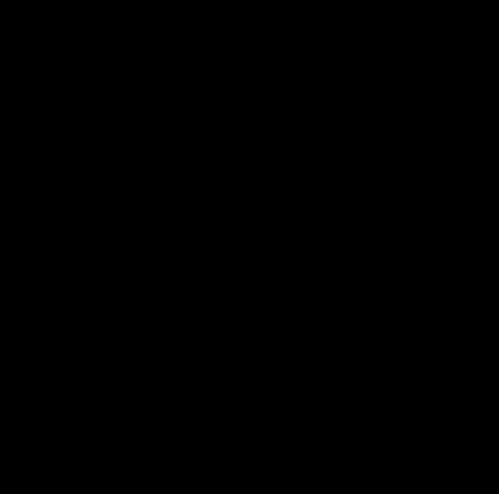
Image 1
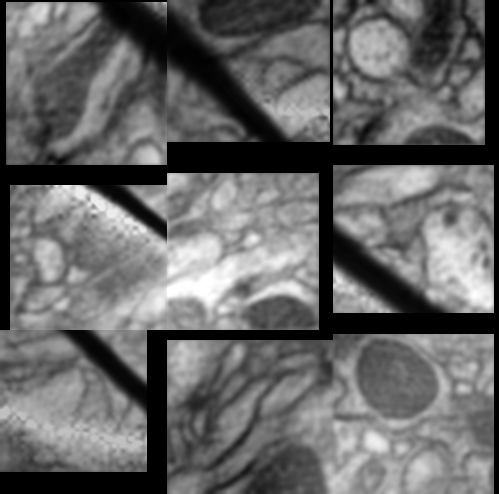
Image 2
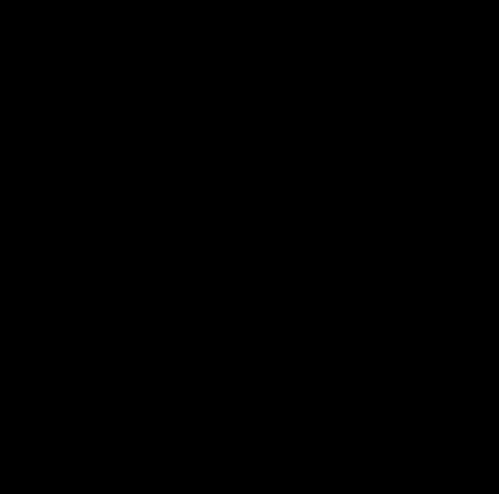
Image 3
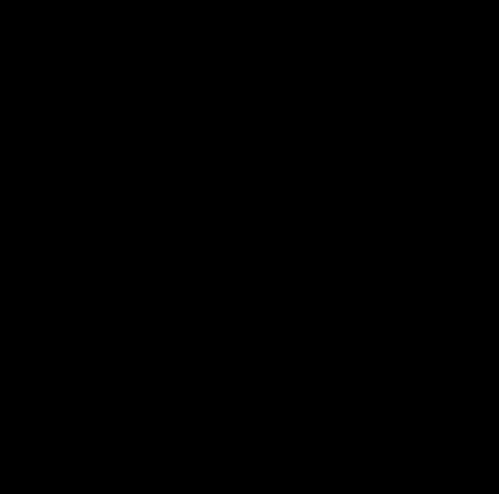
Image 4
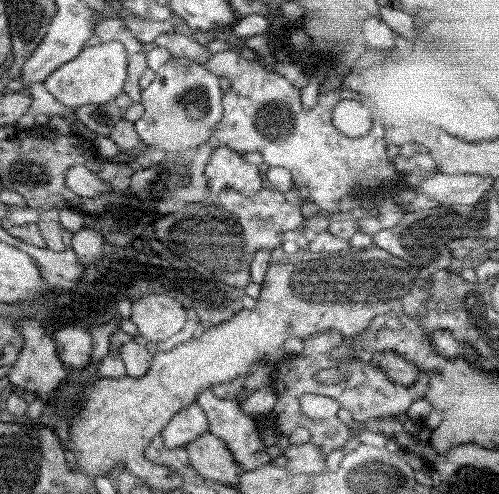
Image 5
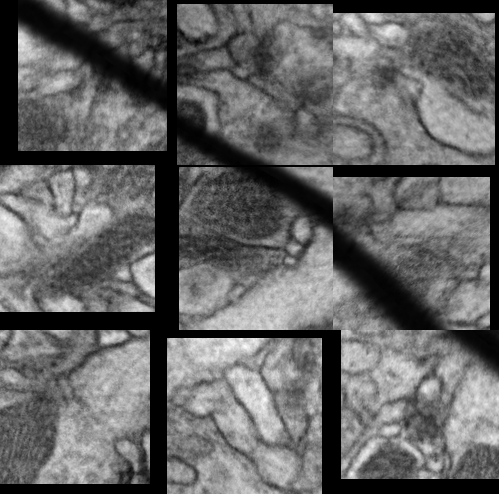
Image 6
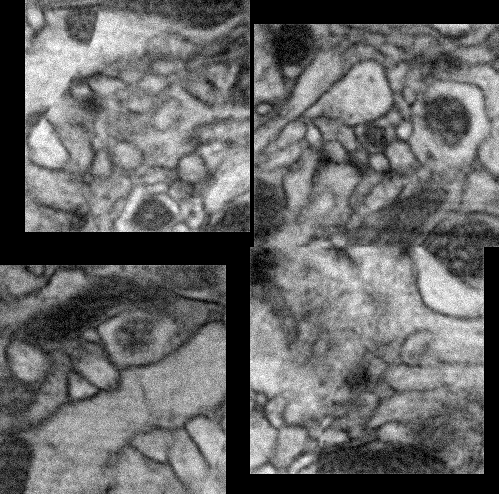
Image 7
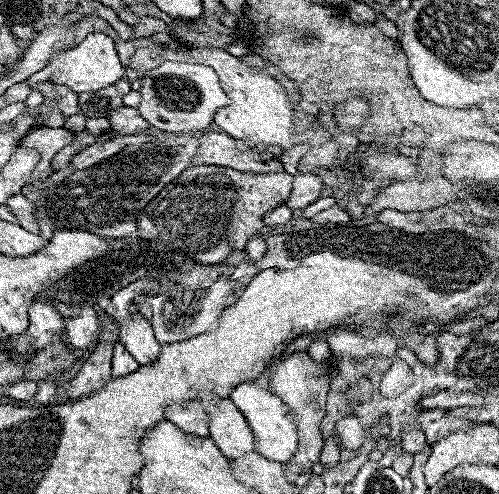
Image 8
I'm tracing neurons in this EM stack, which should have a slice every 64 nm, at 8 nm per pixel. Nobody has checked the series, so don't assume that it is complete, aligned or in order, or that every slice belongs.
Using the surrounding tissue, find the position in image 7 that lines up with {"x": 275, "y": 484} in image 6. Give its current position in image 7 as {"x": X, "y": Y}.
{"x": 60, "y": 208}

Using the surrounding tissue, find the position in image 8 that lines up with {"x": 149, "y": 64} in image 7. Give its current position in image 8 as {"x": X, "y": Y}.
{"x": 386, "y": 321}

